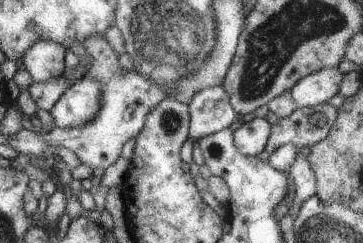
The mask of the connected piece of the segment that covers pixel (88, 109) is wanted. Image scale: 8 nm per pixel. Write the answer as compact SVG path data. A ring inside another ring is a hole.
M80 77L50 109L54 123L60 128L74 128L90 122L98 115L100 83L95 78Z

